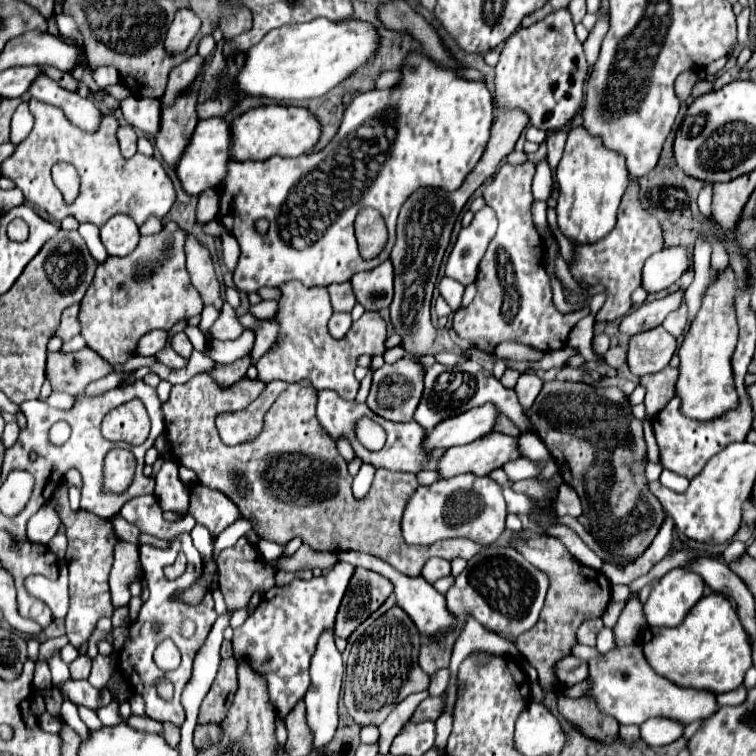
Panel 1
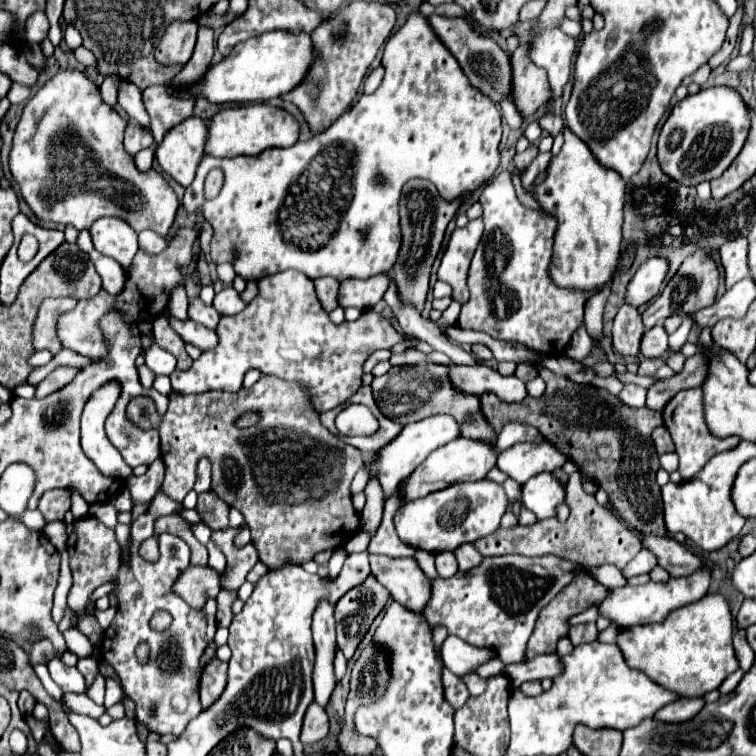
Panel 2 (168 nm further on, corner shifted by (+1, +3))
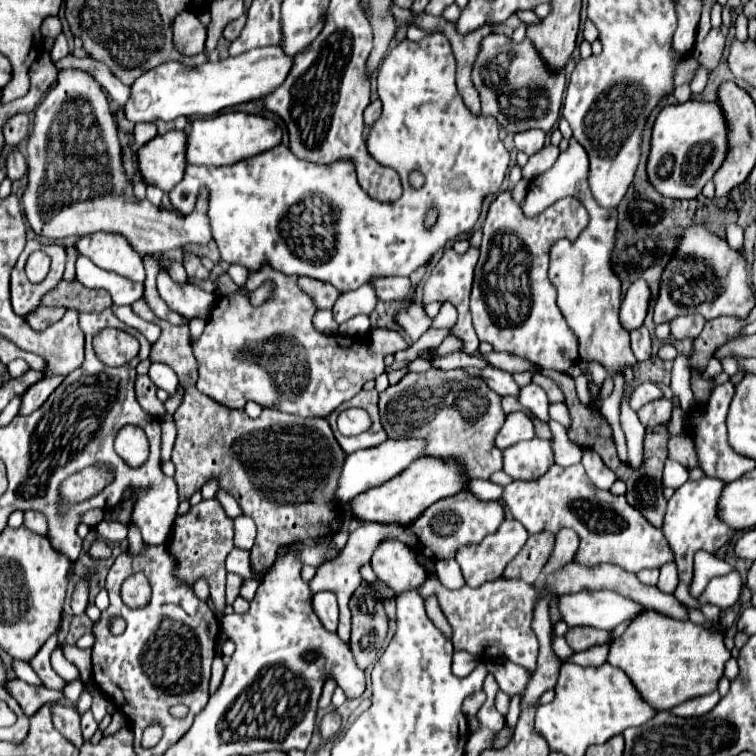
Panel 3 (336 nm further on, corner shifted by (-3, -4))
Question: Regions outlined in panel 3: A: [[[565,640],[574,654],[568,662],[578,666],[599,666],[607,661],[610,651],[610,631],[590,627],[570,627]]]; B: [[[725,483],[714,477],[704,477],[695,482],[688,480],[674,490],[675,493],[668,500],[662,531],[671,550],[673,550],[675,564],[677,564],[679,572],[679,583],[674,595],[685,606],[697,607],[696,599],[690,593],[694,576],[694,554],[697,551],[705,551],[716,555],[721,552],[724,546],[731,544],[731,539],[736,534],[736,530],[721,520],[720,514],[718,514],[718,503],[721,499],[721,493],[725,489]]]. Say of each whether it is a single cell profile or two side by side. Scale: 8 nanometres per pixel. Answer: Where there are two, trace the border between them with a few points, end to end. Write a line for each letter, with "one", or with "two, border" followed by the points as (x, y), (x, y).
A: two, border (608, 644), (606, 642), (596, 643), (574, 652)
B: one

